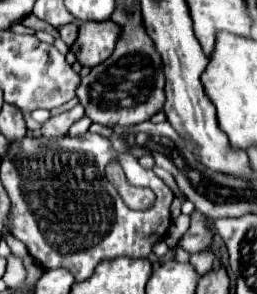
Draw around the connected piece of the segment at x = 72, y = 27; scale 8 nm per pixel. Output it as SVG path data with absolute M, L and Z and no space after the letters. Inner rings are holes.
M71 22L71 24L67 24L67 26L61 26L61 28L59 28L59 34L61 34L61 40L63 40L67 46L71 46L71 44L75 42L75 38L77 38L77 24Z

